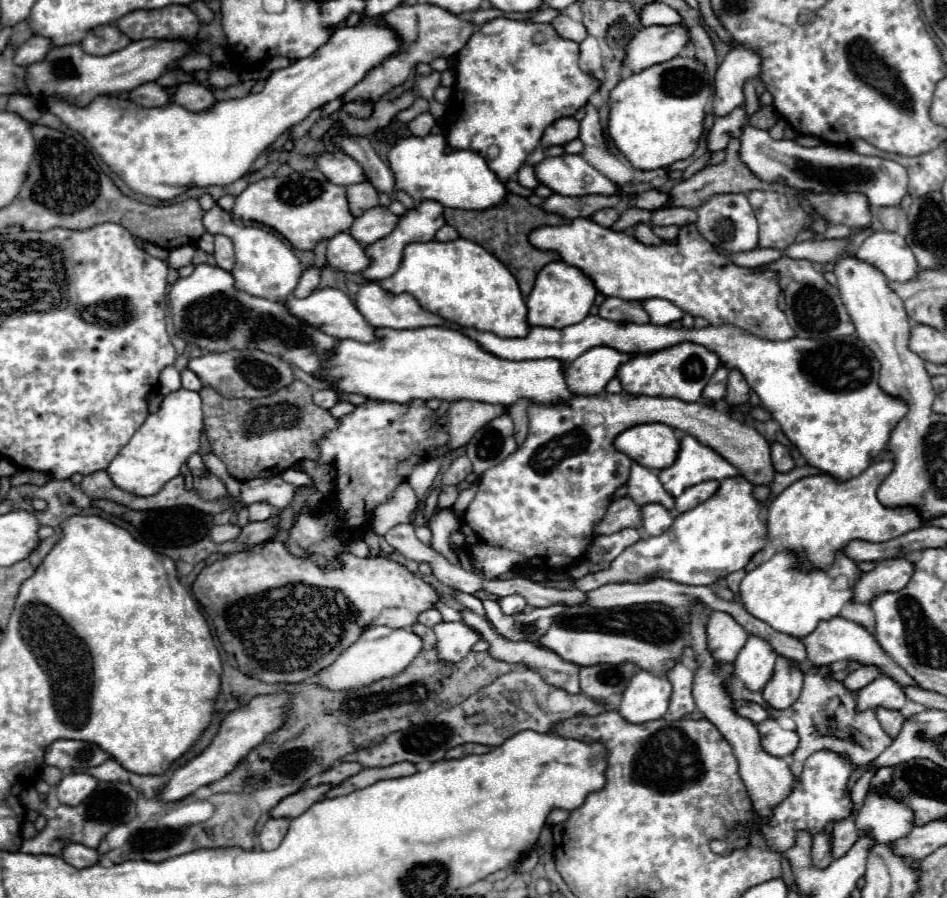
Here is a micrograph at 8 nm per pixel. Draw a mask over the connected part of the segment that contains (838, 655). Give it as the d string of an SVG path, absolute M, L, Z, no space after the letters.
M836 616L836 618L832 618L832 620L824 620L824 622L818 624L818 628L816 628L812 634L808 634L808 636L804 636L804 638L800 638L800 640L802 640L802 644L806 646L808 660L810 660L814 666L832 664L832 662L836 662L836 660L846 660L846 662L856 660L856 662L860 662L860 664L864 664L864 666L866 666L866 664L878 666L878 668L882 670L882 674L888 672L888 676L896 676L896 680L900 680L900 684L904 684L904 686L918 686L918 684L914 682L914 678L908 676L908 674L880 648L880 644L872 638L872 634L870 634L868 630L864 630L860 624L852 622L852 620L846 620L846 618L840 618L840 616Z

